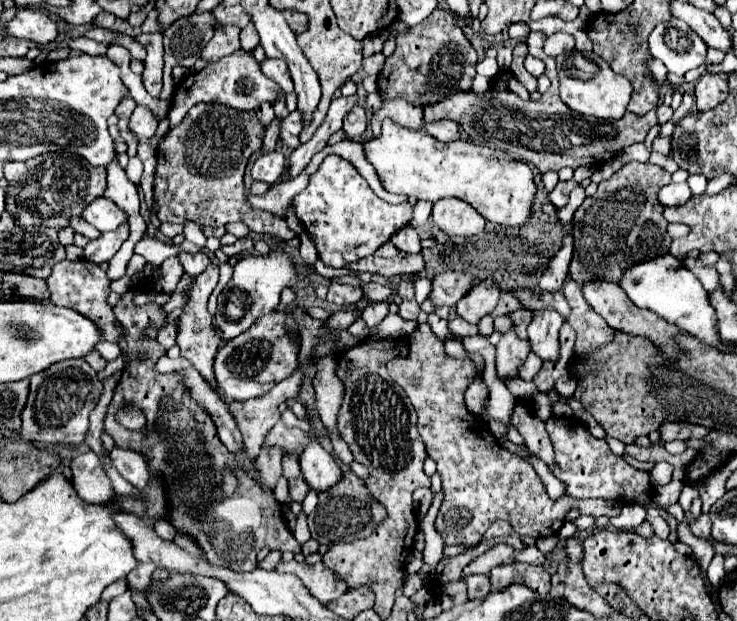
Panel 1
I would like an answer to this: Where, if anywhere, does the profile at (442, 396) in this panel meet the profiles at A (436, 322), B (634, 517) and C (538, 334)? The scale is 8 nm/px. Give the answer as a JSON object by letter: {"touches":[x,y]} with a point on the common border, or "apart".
{"A":{"touches":[434,332]},"B":{"touches":[619,512]},"C":"apart"}

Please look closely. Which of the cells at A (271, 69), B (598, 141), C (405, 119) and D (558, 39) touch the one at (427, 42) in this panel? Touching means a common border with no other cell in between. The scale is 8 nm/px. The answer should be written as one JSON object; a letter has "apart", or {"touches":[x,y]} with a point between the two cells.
{"A":"apart","B":{"touches":[447,96]},"C":{"touches":[405,101]},"D":"apart"}

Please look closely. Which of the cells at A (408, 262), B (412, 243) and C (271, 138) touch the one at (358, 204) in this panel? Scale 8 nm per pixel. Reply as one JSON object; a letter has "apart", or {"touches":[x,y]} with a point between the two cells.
{"A":{"touches":[368,255]},"B":{"touches":[398,231]},"C":"apart"}

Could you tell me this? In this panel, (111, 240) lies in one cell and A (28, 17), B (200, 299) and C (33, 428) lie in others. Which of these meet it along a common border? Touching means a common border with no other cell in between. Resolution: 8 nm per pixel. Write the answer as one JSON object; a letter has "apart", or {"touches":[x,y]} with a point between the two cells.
{"A":"apart","B":"apart","C":"apart"}

